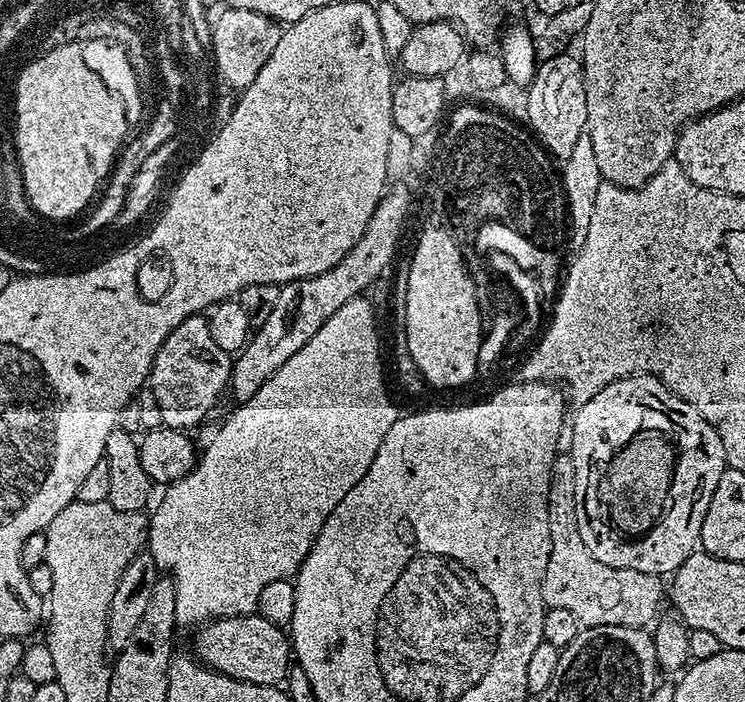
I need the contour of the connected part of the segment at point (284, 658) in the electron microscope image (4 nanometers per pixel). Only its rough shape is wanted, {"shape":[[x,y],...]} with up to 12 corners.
{"shape":[[258,614],[208,621],[194,656],[251,684],[287,679],[289,633]]}

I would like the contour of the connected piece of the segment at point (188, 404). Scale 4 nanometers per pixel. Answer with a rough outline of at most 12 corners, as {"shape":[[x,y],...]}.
{"shape":[[207,315],[170,330],[146,381],[163,427],[192,430],[232,383]]}

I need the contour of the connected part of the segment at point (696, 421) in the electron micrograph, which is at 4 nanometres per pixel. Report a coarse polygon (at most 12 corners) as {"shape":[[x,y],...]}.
{"shape":[[657,376],[571,417],[586,550],[661,578],[727,465]]}

